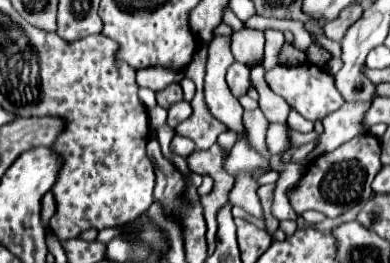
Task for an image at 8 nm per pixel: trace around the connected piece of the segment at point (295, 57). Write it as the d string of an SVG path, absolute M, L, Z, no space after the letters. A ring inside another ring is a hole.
M285 44L279 54L279 62L283 64L301 64L301 62L305 62L305 54L299 52L297 48Z

